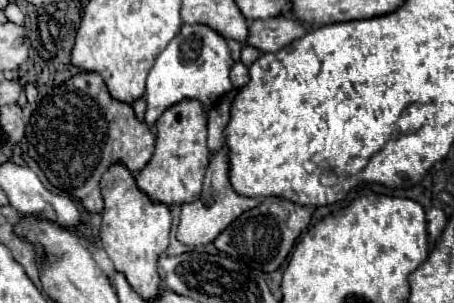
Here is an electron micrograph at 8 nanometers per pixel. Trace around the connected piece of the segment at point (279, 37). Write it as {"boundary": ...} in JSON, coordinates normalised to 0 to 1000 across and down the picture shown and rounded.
{"boundary":[[[606,53],[588,66],[557,66],[548,73],[548,125],[535,152],[557,152],[575,178],[584,172],[610,172],[615,158],[628,158],[641,145],[641,132],[667,119],[676,92],[650,66]]]}

